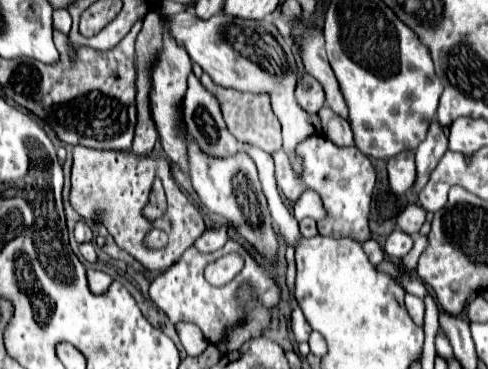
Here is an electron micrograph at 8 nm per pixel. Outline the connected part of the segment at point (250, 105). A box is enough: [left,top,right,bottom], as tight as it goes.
[200,74,282,148]

